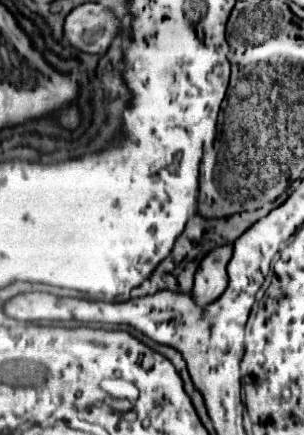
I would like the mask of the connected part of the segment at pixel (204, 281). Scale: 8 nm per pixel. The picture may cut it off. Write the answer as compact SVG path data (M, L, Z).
M232 246L216 248L212 250L212 254L204 258L204 264L200 264L192 288L192 298L198 306L210 306L222 296L222 292L228 286L226 266L230 258L232 258Z

